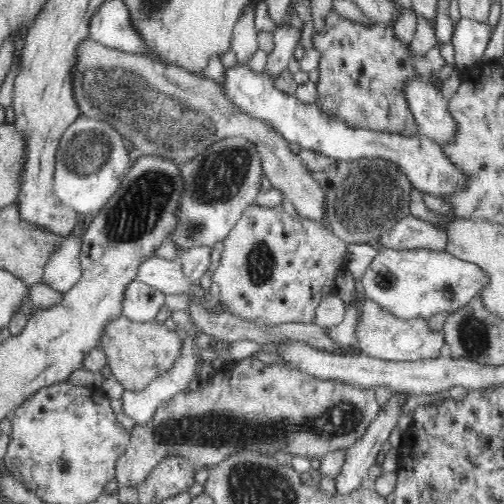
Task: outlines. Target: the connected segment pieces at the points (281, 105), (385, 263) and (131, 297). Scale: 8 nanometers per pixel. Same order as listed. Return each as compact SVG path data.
M236 64L225 69L225 79L221 84L223 93L245 114L265 121L289 143L299 144L302 149L310 149L338 161L358 158L381 158L397 164L411 182L413 188L426 194L443 195L465 185L465 178L458 169L449 164L443 156L440 144L424 136L407 137L399 133L356 130L349 128L336 117L322 113L314 103L306 103L294 94L286 94L275 86L266 73L256 73L247 65Z
M382 248L361 281L368 299L377 302L396 318L412 320L418 316L426 319L438 314L447 316L459 307L466 306L483 287L488 286L488 274L478 264L458 259L443 250Z
M132 279L122 296L122 312L134 322L150 322L164 304L165 293L149 283Z

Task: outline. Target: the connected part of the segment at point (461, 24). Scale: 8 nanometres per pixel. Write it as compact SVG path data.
M460 18L458 22L454 23L451 44L454 46L455 67L462 70L466 66L480 62L491 34L491 27L487 23L468 18Z

